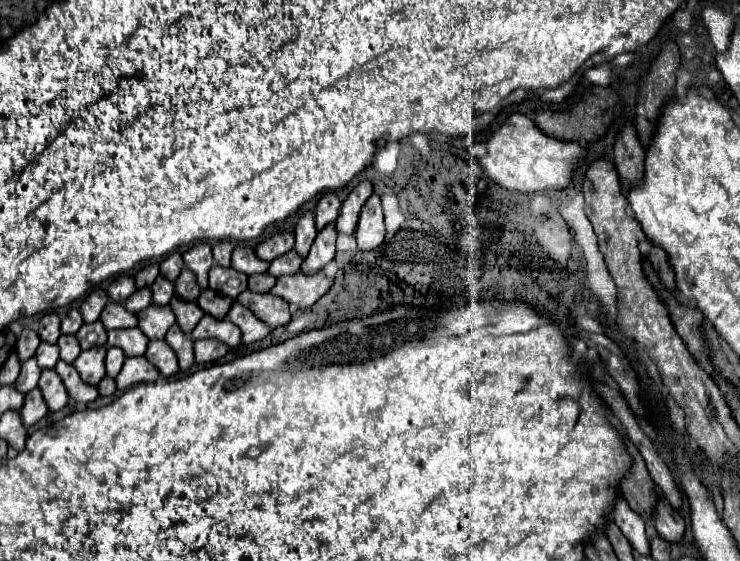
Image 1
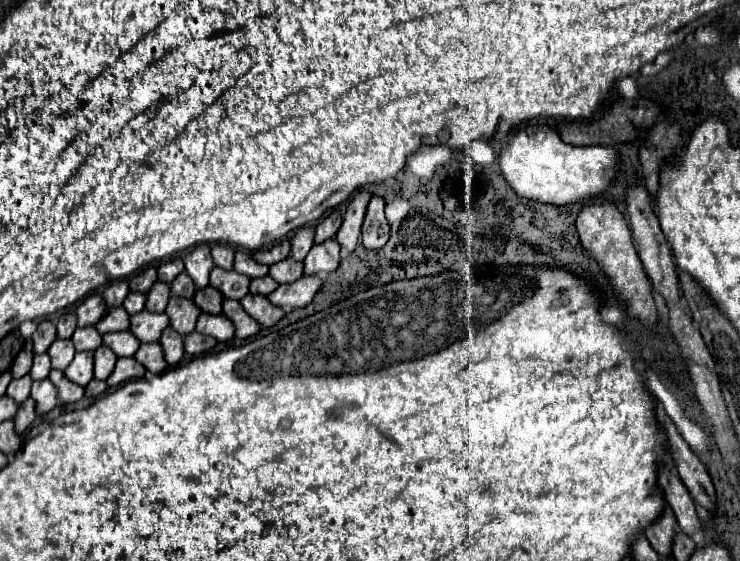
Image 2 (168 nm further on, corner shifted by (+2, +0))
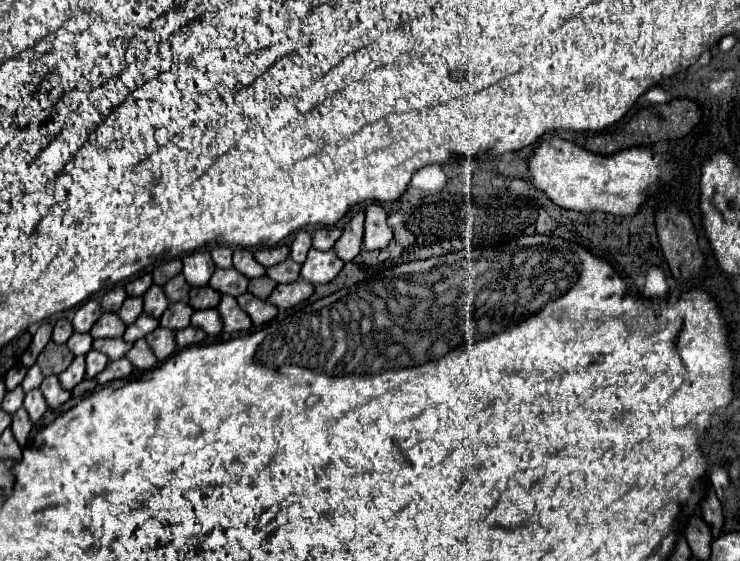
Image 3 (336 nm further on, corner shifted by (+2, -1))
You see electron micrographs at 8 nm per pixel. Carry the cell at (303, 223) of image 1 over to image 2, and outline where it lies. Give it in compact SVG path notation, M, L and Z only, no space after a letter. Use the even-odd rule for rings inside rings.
M301 227L295 237L293 237L293 247L291 247L291 257L303 261L309 249L313 247L313 231L309 227Z

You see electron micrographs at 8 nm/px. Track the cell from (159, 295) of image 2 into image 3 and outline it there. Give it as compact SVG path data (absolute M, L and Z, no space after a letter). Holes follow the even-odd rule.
M155 284L147 290L147 294L145 294L143 298L145 298L143 312L149 314L149 316L153 316L153 318L161 318L161 314L163 314L163 312L167 310L167 306L169 306L169 300L167 300L163 288L161 288L161 286L155 286Z

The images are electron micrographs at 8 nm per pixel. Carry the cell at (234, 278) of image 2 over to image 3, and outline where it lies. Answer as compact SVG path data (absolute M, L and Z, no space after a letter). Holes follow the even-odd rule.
M217 268L209 280L211 288L215 288L221 294L229 294L233 298L247 292L247 284L249 284L249 280L241 272L237 272L235 268L229 268L229 270Z

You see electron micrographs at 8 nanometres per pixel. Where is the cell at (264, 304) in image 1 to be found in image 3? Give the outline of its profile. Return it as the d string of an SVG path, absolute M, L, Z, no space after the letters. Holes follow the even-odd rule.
M245 292L243 296L239 296L237 302L239 302L241 310L245 310L249 314L249 318L253 320L255 326L263 326L277 316L277 308L271 302L261 300L261 298L253 296L251 292Z

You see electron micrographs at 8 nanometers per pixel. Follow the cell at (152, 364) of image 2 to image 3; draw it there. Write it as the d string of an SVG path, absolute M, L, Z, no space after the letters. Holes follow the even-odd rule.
M143 338L133 344L133 348L125 354L125 358L127 358L133 366L137 366L139 370L149 370L149 368L153 368L153 366L157 364L155 354L151 352L151 348L147 346L147 342L145 342Z

